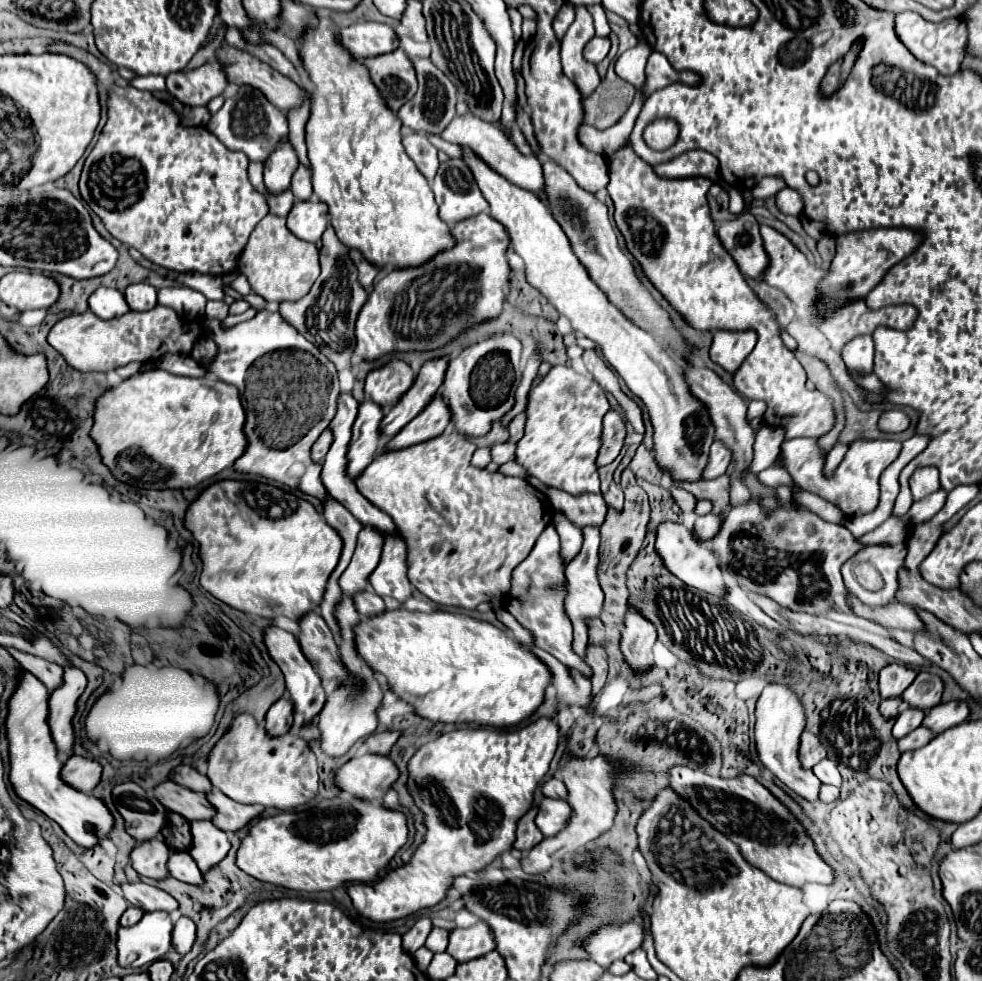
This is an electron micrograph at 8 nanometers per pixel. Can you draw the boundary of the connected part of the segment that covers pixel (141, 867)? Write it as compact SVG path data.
M153 838L153 840L139 842L131 852L133 868L143 876L165 876L169 874L167 870L169 852L171 850L169 846L165 846L165 840Z

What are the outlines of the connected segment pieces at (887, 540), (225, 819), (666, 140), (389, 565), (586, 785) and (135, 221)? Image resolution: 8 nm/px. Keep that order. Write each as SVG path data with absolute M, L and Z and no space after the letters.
M891 516L875 530L857 539L857 541L866 545L879 545L880 543L896 545L905 541L907 533L907 527L900 519Z
M211 790L207 798L217 810L217 814L213 816L213 824L225 832L235 832L243 828L265 810L261 804L239 804L219 790Z
M655 118L655 122L651 122L645 128L645 142L651 148L657 150L665 150L669 146L673 146L673 142L677 140L677 124L671 118Z
M401 534L383 536L381 562L369 576L369 582L379 596L391 596L399 604L413 594L413 586L407 578L407 546Z
M565 754L559 762L559 772L563 772L563 782L569 790L569 806L573 808L571 818L557 836L545 838L539 842L533 850L529 850L521 858L521 866L527 874L543 874L553 864L565 860L569 854L585 848L587 842L599 838L605 830L611 828L613 816L615 816L615 800L613 800L613 766L609 766L609 760L605 756L593 756L593 758L571 758Z
M113 86L109 90L109 100L107 100L107 122L105 122L105 126L99 134L99 140L95 142L91 154L85 158L85 166L83 166L81 180L79 180L79 190L81 190L83 200L91 206L91 210L103 220L105 228L123 244L137 248L153 264L159 264L159 266L175 270L175 272L201 272L201 274L223 276L223 274L237 270L237 260L239 260L239 256L247 244L249 234L253 232L257 222L269 214L269 206L265 202L265 196L261 192L257 192L247 178L247 166L249 166L249 160L245 158L245 154L239 154L239 152L225 148L209 130L205 130L205 126L197 126L197 128L181 126L175 110L169 104L163 104L157 98L153 98L151 92Z

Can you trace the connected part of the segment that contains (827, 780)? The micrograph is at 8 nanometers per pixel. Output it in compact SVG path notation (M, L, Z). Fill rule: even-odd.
M823 760L813 768L815 776L823 782L823 784L833 784L833 786L841 786L841 774L837 770L837 764L833 760Z

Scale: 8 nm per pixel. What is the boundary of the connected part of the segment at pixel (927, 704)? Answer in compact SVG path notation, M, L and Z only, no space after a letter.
M919 672L913 684L903 692L903 700L909 702L913 708L929 710L941 702L943 694L943 680L931 672Z

